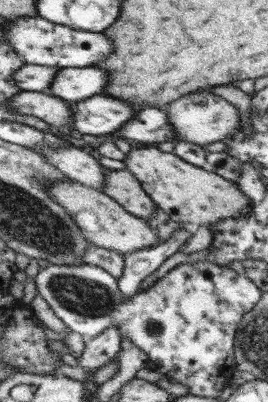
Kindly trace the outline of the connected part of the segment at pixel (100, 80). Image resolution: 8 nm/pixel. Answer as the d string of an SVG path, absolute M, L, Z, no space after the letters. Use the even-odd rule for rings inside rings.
M98 67L60 69L49 86L48 93L69 102L81 101L102 95L106 88L106 72Z

